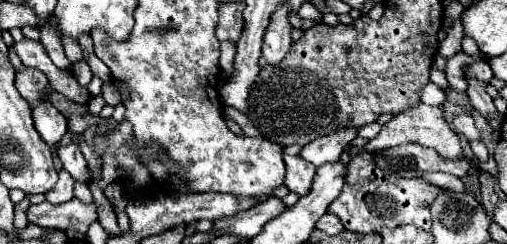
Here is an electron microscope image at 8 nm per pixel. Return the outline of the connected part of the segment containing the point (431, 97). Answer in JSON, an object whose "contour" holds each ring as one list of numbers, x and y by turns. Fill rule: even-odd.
{"contour":[[428,83,428,85,422,87,422,91,420,91,420,99,422,99,422,103,426,103,426,105,440,107,440,105,444,103,444,99,446,99,446,93,444,93,438,85]]}

